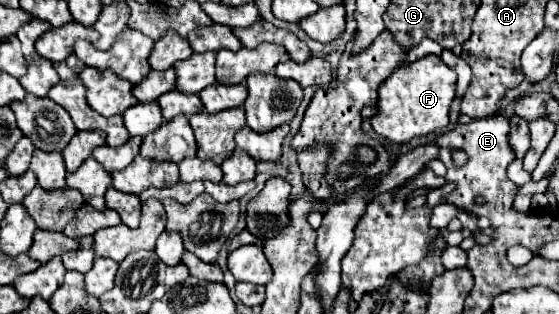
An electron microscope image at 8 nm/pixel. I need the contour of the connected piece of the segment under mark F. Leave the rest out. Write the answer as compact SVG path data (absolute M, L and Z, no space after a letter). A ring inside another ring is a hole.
M424 56L412 64L396 68L378 90L378 112L370 120L372 130L396 144L402 144L414 136L426 136L448 128L454 86L456 74L438 56Z

